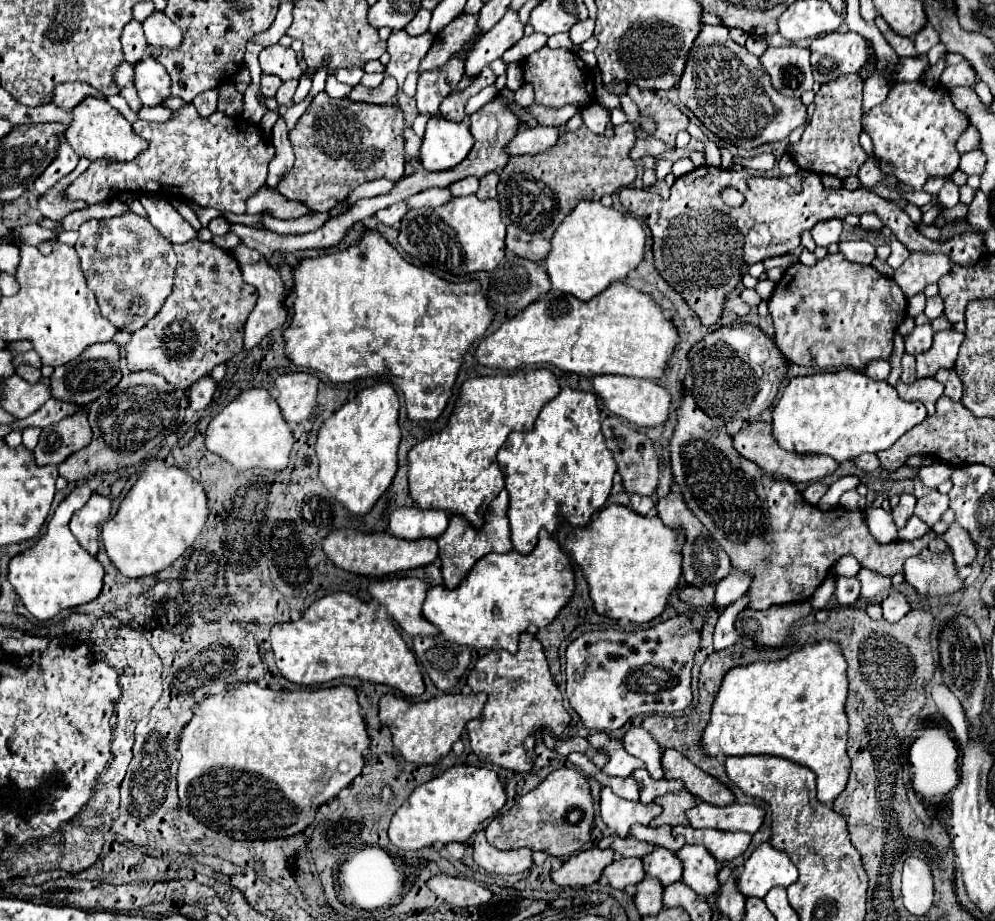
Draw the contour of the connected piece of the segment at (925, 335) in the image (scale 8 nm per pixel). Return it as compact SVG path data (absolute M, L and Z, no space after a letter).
M917 325L907 337L905 337L905 351L911 355L919 355L927 349L931 349L933 343L933 331L931 325Z

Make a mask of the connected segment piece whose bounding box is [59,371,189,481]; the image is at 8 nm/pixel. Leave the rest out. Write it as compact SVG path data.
M135 371L125 375L117 387L111 389L111 393L103 393L103 397L91 403L87 413L93 429L93 441L87 449L81 449L63 461L63 465L59 465L59 475L67 481L79 481L95 473L113 473L141 463L165 441L167 435L179 429L187 405L187 389L175 389L151 371Z

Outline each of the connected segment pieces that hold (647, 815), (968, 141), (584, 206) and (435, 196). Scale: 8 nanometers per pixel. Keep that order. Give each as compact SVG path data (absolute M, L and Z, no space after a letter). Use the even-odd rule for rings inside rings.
M603 787L601 791L601 819L619 837L627 837L631 825L635 823L649 825L659 813L661 805L657 803L645 805L641 801L627 801L617 797L609 787Z
M971 125L971 127L967 127L965 129L965 133L961 135L961 139L957 141L957 151L959 153L969 153L969 151L973 151L975 147L977 147L977 143L979 143L979 131Z
M581 201L555 231L551 253L543 265L547 267L553 289L569 293L579 301L589 301L611 283L625 279L643 261L645 241L643 223L635 215L603 207L599 201Z
M435 187L435 189L427 189L427 191L423 191L423 193L417 193L417 195L409 197L407 203L409 203L411 209L419 209L419 207L445 205L445 203L451 201L451 199L453 199L453 195L451 195L449 189L439 189L439 187Z

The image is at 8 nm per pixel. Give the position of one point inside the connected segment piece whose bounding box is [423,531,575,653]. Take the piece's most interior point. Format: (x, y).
(505, 592)

